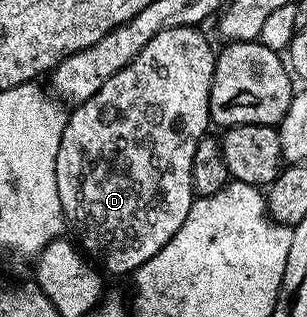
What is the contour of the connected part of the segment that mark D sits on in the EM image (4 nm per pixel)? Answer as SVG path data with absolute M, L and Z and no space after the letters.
M194 26L155 34L95 95L70 111L56 158L56 189L66 223L73 228L80 249L107 274L130 275L159 254L183 226L193 205L191 161L195 159L195 146L211 128L209 91L217 61L215 48L201 31Z

